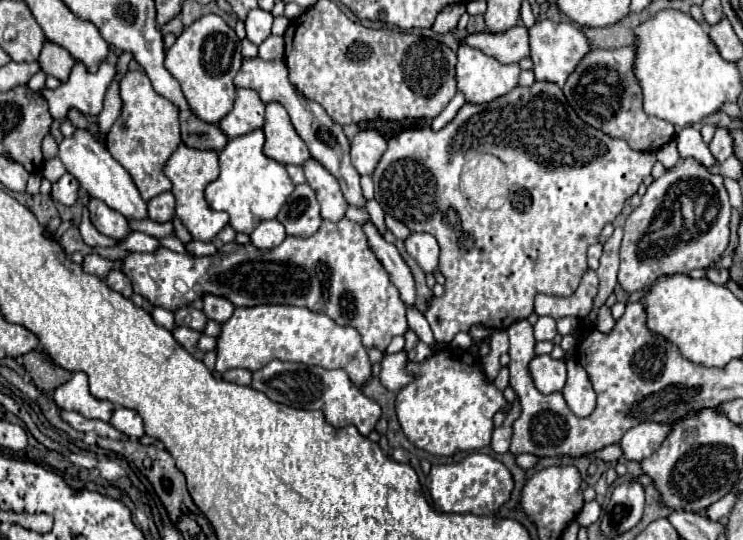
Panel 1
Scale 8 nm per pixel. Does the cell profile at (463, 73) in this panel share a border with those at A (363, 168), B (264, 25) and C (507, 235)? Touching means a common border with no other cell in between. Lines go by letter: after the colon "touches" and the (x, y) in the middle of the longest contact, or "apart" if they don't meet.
A: apart
B: apart
C: touches (493, 100)

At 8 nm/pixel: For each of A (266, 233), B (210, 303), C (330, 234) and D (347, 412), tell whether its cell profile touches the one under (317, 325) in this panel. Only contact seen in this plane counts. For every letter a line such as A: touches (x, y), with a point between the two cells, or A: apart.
A: apart
B: touches (230, 316)
C: touches (310, 310)
D: touches (312, 365)

